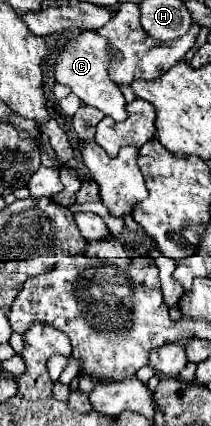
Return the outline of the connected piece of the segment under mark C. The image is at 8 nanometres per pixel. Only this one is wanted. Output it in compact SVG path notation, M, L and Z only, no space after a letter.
M83 31L79 37L71 39L63 47L63 51L57 55L55 81L61 85L67 85L85 105L97 107L105 115L113 117L115 121L121 121L127 117L127 111L125 111L125 99L123 99L119 87L107 75L107 67L109 67L111 59L119 59L119 57L107 49L107 39L95 31Z

